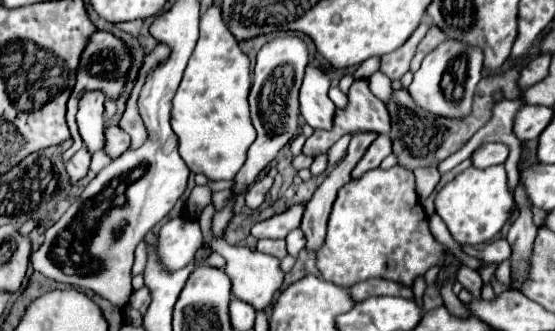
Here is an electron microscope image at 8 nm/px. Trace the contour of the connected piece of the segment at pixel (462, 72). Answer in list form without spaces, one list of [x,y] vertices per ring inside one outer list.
[[[446,38],[442,44],[438,44],[432,52],[426,54],[418,72],[414,72],[414,80],[408,86],[408,92],[418,106],[436,116],[464,118],[472,110],[472,96],[476,84],[482,78],[482,58],[484,56],[480,48],[470,48],[470,44]]]

